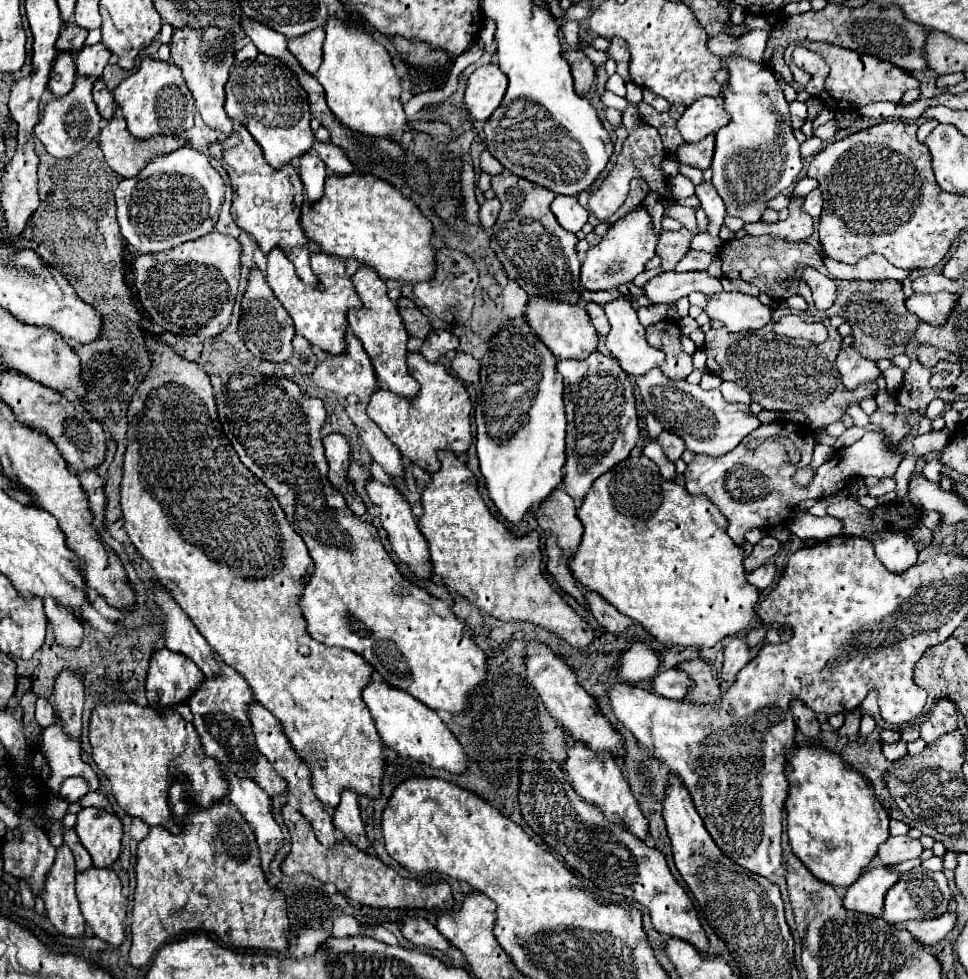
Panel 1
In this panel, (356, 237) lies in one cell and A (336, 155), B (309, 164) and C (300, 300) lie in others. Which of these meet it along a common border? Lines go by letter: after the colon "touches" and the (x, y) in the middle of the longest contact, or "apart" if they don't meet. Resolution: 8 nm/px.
A: touches (340, 174)
B: touches (321, 192)
C: touches (334, 255)

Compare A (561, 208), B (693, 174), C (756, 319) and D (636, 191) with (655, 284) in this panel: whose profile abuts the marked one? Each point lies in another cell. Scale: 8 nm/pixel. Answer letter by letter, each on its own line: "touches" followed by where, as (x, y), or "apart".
A: apart
B: apart
C: touches (715, 294)
D: apart

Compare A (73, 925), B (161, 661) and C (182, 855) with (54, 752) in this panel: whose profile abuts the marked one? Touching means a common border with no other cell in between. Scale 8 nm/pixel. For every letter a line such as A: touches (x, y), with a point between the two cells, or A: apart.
A: apart
B: apart
C: apart

